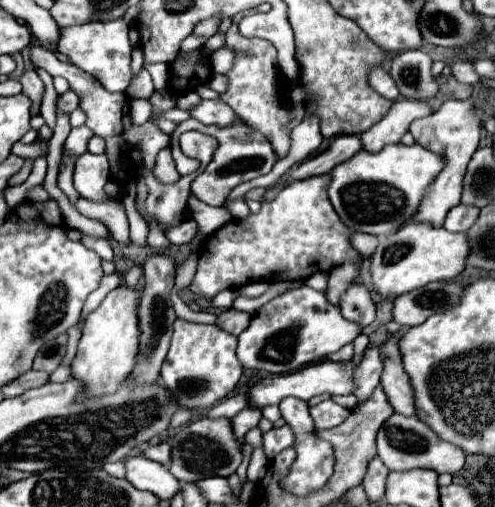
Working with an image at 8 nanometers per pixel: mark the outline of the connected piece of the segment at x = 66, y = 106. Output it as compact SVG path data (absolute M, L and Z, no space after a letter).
M65 92L63 96L57 98L57 108L65 110L65 112L73 112L75 108L79 108L79 96L75 92Z

